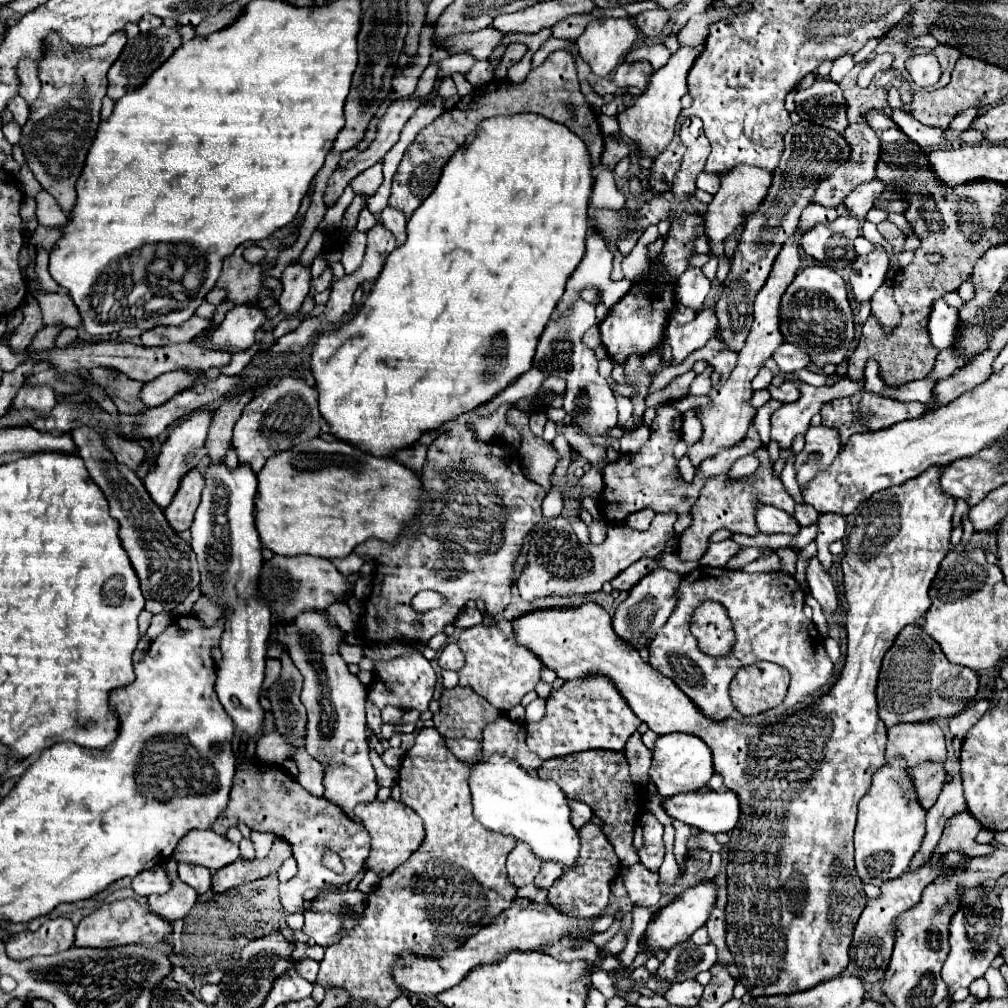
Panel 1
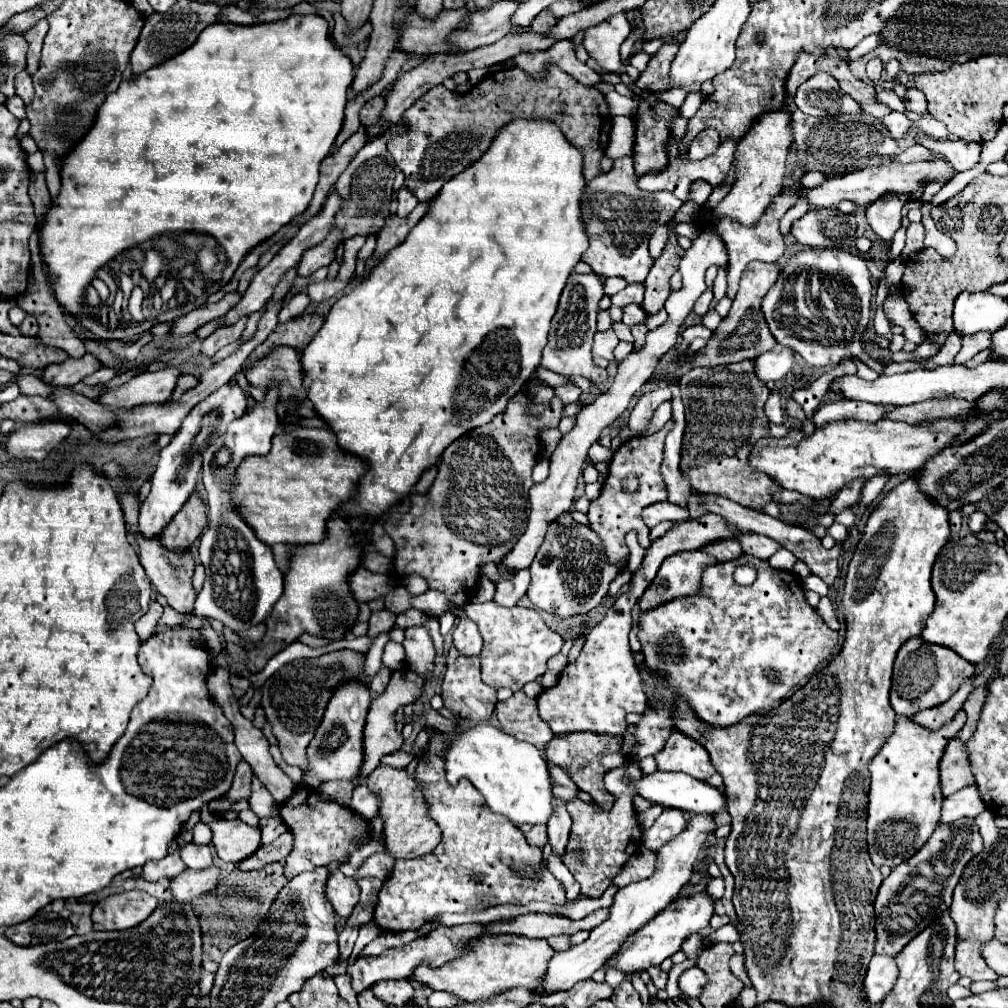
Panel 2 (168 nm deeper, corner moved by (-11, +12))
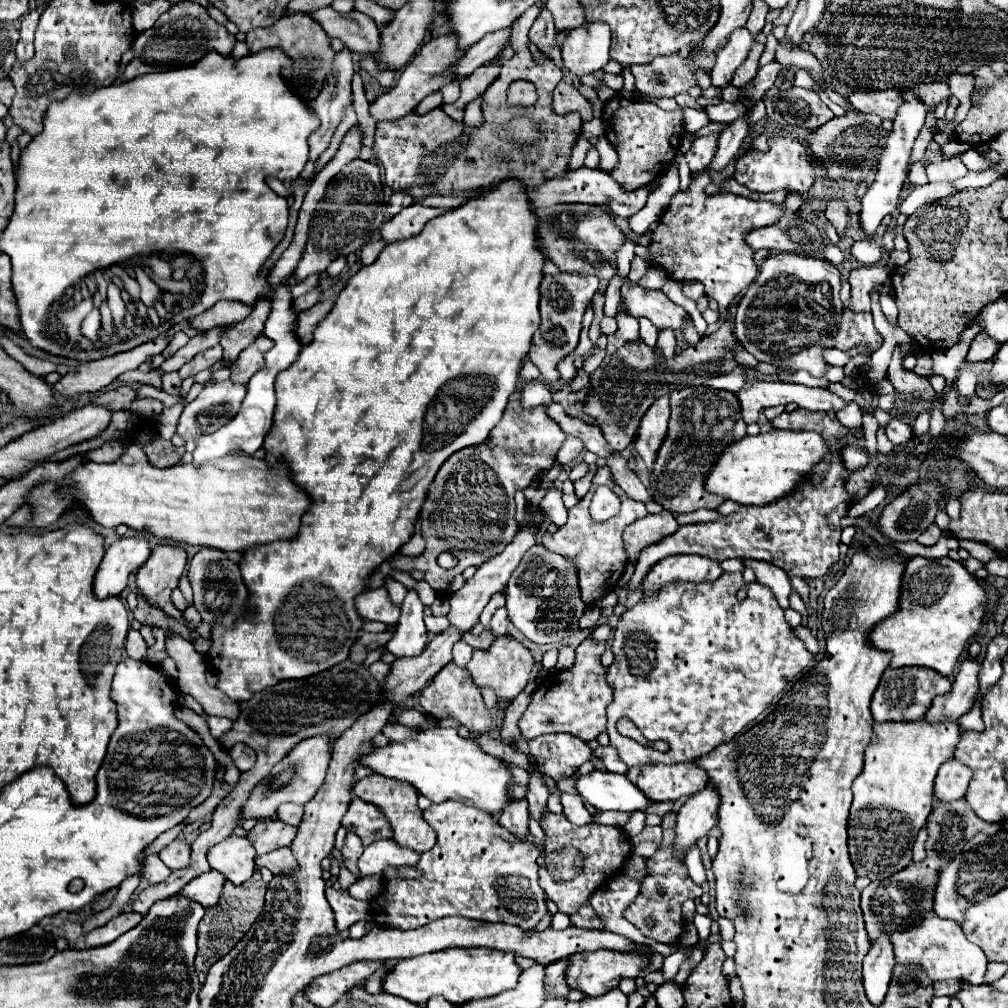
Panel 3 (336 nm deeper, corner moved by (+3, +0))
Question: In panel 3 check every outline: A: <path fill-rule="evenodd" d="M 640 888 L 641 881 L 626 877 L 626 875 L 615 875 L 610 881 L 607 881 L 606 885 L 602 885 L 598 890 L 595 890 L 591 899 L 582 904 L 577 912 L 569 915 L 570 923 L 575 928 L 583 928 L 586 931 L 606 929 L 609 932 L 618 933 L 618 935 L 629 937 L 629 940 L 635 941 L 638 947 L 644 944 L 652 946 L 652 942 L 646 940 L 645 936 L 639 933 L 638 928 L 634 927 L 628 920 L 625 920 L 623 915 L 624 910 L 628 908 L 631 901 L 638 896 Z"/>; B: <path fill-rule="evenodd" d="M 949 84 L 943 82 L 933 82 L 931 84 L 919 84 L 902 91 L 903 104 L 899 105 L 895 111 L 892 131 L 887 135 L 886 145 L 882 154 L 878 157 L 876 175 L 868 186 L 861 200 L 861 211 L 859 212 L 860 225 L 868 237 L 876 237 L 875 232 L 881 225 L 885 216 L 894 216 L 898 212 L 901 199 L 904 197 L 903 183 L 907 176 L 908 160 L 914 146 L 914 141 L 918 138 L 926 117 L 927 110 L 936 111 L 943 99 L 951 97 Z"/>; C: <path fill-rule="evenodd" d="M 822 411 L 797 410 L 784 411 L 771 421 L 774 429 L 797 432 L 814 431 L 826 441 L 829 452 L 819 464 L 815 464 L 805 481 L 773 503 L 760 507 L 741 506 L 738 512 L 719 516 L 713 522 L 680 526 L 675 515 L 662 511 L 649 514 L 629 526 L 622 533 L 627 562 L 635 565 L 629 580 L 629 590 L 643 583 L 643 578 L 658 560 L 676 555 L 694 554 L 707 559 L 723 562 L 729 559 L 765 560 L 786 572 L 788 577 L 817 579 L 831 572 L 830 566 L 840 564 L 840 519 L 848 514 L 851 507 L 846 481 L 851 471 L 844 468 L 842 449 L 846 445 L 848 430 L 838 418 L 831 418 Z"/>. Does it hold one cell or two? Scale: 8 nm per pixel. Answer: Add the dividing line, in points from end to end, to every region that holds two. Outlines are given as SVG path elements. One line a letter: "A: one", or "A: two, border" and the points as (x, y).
A: two, border (591, 899), (590, 903), (605, 928)
B: two, border (913, 87), (921, 102), (928, 109)
C: two, border (680, 526), (672, 534), (648, 546), (640, 554), (636, 564)

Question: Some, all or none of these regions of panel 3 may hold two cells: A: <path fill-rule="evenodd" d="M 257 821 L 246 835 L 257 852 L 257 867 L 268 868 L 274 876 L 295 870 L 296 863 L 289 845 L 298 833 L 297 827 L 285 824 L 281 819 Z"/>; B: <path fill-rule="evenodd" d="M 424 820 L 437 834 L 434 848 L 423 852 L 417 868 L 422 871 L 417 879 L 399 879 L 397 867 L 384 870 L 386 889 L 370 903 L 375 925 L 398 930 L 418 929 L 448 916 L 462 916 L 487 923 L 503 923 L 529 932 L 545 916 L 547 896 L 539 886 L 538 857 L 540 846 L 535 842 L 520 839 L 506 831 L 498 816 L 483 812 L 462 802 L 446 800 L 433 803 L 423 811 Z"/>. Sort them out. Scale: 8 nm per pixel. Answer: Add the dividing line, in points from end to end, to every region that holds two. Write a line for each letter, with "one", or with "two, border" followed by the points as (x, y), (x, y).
A: two, border (288, 847), (284, 846), (257, 855)
B: one

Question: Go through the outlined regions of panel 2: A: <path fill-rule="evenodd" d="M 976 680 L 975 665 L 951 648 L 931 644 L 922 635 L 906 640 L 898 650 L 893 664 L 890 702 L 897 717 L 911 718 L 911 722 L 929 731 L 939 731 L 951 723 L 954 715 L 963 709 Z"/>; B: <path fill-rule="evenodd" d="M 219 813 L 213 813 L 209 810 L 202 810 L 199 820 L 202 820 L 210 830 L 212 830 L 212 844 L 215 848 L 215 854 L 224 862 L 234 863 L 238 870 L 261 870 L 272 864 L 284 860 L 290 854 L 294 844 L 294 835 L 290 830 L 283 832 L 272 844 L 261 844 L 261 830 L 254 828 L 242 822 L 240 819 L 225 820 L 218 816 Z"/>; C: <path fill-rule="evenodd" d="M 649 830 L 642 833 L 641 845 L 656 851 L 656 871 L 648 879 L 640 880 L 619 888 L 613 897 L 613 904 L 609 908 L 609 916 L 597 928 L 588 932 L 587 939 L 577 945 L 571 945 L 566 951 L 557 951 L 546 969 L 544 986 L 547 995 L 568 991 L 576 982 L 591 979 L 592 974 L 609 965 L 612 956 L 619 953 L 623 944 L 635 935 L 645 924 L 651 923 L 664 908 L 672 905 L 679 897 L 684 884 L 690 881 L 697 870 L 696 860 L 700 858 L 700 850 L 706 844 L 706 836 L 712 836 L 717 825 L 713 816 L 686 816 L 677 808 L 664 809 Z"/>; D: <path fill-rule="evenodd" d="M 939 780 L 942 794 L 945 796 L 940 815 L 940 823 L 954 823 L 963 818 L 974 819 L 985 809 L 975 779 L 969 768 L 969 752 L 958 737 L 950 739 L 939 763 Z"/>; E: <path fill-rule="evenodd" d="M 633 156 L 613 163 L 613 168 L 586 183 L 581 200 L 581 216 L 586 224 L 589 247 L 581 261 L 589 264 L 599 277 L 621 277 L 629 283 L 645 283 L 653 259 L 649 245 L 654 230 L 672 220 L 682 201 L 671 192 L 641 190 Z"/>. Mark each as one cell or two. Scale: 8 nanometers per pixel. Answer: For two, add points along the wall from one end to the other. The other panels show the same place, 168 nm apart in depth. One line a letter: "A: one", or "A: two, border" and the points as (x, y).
A: two, border (973, 681), (965, 682), (949, 698), (941, 703), (933, 707), (919, 709), (910, 717)
B: two, border (261, 844), (248, 855), (235, 864)
C: two, border (688, 818), (686, 827), (675, 838), (656, 851)
D: two, border (974, 785), (966, 785), (945, 797)
E: one

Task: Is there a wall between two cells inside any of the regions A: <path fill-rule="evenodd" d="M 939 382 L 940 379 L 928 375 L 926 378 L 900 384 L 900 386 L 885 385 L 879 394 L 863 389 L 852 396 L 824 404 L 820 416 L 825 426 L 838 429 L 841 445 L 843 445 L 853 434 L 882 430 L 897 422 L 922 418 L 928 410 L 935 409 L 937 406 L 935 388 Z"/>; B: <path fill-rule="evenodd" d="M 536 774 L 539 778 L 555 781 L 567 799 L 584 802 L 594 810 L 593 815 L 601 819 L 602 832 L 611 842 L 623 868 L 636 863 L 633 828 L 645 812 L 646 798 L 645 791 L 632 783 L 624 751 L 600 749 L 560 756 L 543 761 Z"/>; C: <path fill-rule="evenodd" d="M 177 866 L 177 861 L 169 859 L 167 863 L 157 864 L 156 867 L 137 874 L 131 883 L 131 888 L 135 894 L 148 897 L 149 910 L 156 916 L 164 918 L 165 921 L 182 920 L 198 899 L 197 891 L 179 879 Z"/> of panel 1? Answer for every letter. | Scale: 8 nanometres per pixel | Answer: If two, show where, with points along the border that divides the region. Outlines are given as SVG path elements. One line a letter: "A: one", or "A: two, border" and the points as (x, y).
A: two, border (880, 394), (903, 402), (919, 402), (928, 409)
B: one
C: two, border (166, 863), (166, 870), (171, 881), (170, 887), (165, 893), (152, 893), (148, 897)

